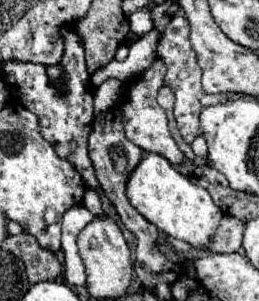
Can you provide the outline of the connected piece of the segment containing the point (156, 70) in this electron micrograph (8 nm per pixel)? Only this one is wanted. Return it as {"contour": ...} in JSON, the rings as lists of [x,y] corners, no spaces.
{"contour":[[[156,59],[152,63],[152,67],[148,71],[144,71],[130,87],[128,87],[128,99],[122,105],[122,113],[124,113],[124,121],[126,121],[126,137],[136,143],[138,147],[142,147],[148,153],[158,153],[162,157],[166,157],[172,165],[180,165],[184,161],[184,153],[180,151],[180,147],[176,145],[176,141],[172,139],[170,131],[168,131],[168,117],[166,111],[156,103],[156,95],[160,91],[160,87],[164,85],[164,77],[166,77],[166,65],[162,59]]]}

